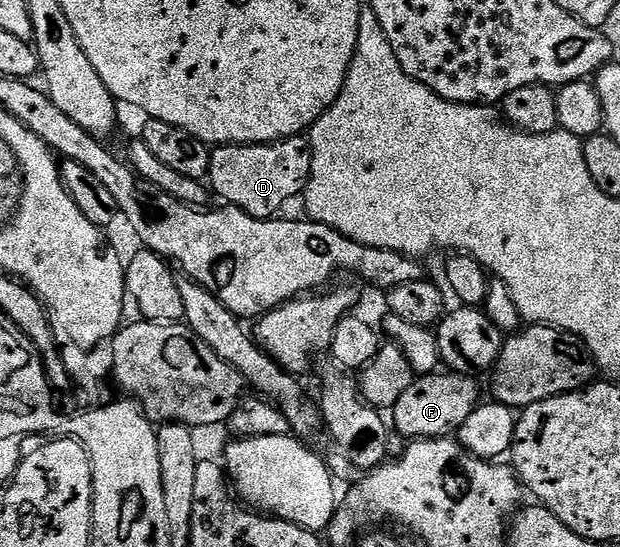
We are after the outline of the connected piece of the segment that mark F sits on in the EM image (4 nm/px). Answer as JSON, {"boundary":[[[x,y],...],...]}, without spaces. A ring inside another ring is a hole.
{"boundary":[[[440,374],[416,375],[410,389],[406,389],[402,397],[398,397],[391,409],[391,426],[408,441],[446,439],[455,436],[462,429],[466,417],[470,417],[470,413],[474,413],[474,409],[482,402],[480,387],[472,375]]]}

